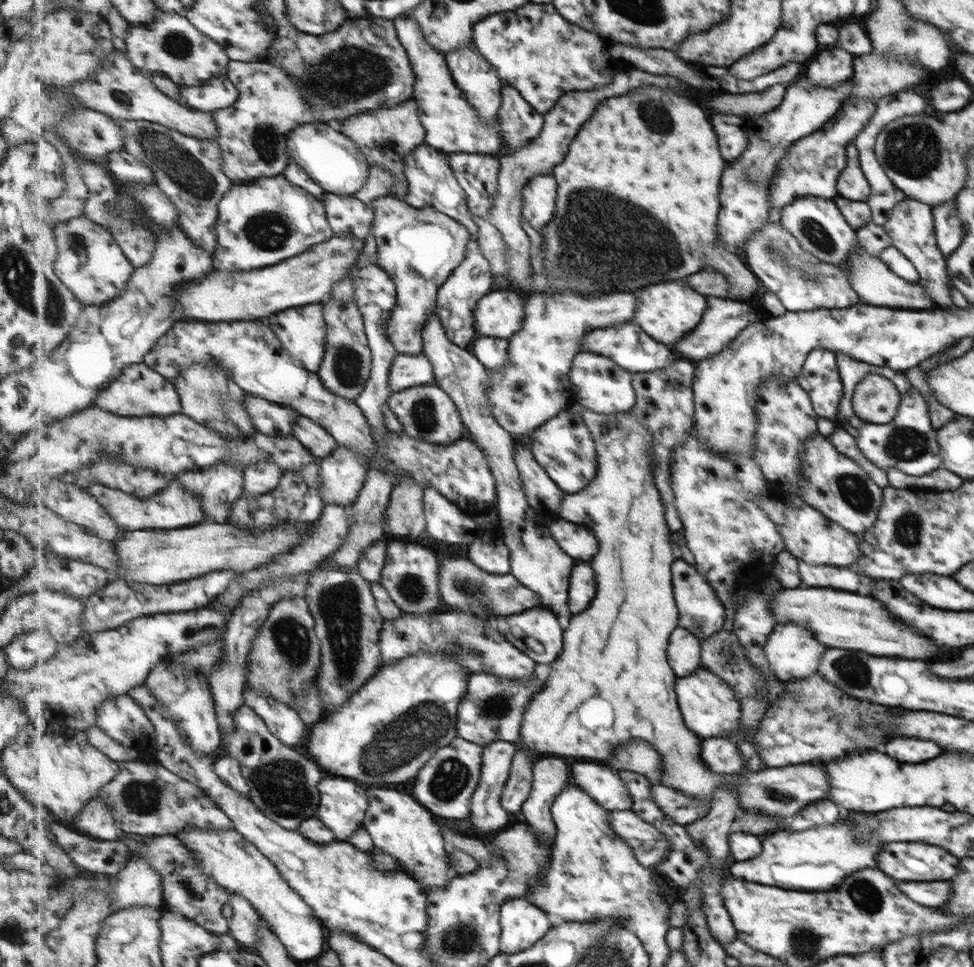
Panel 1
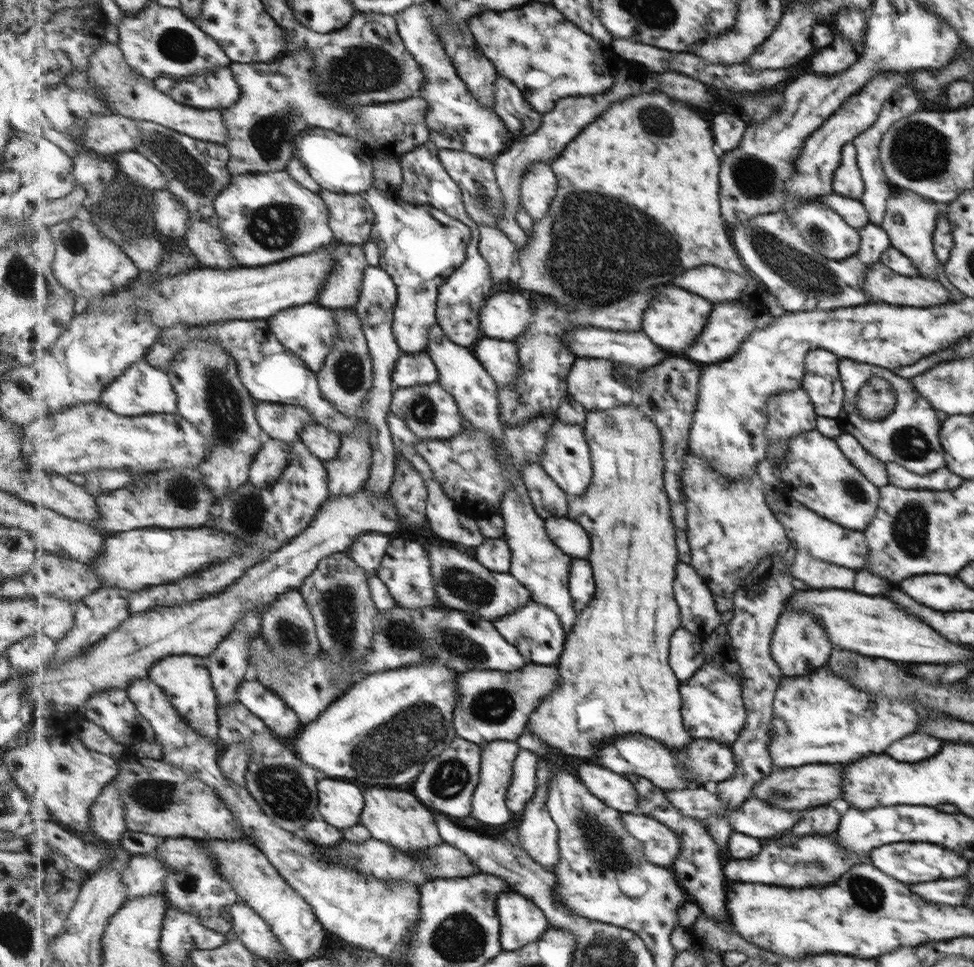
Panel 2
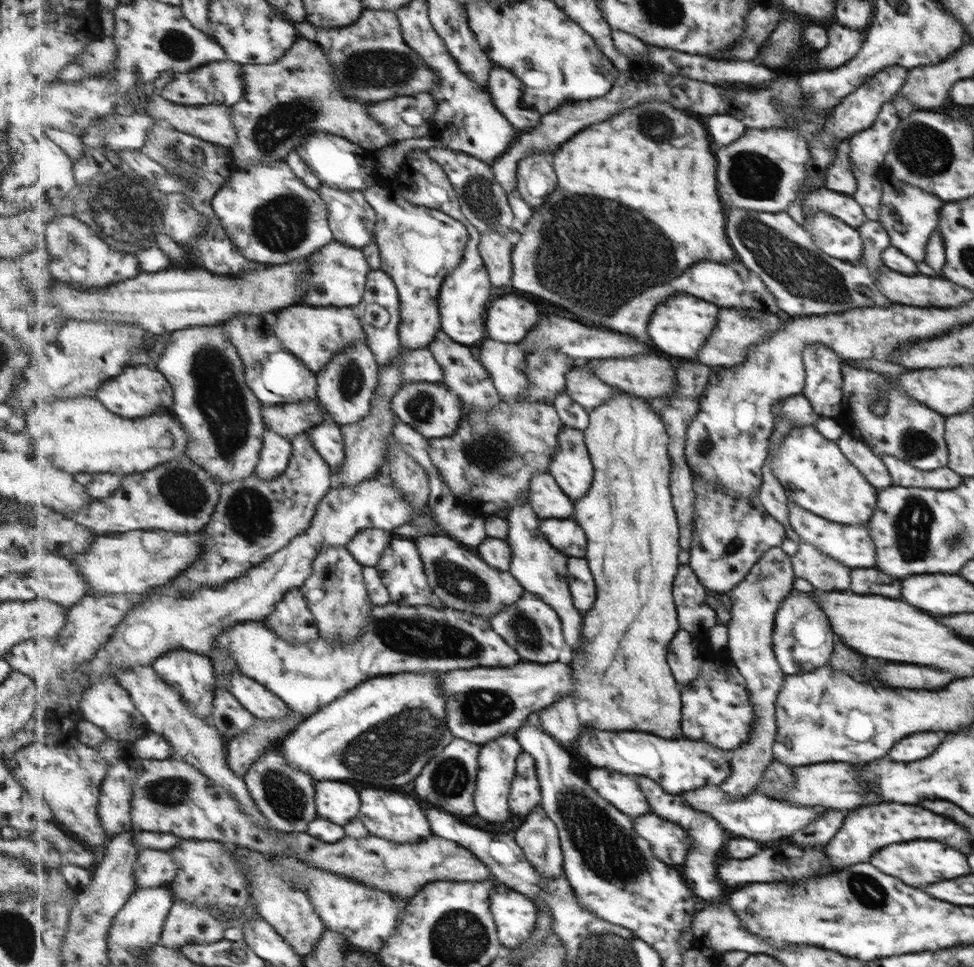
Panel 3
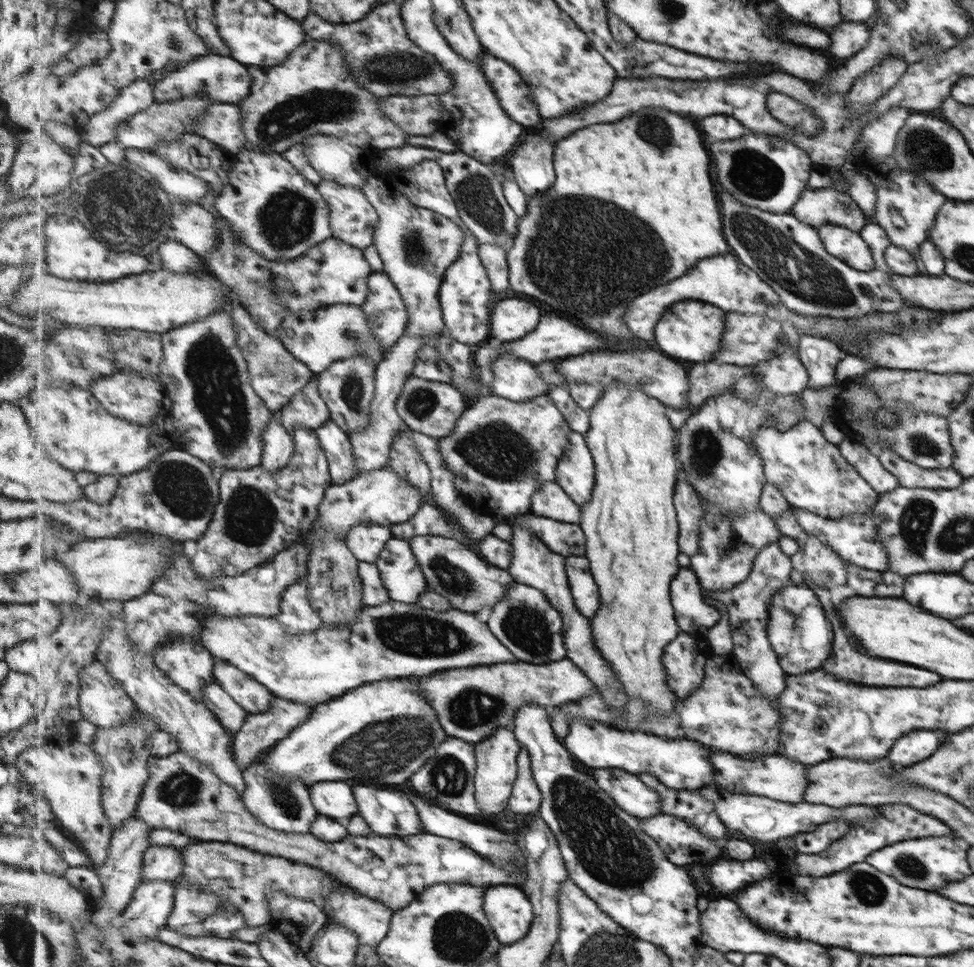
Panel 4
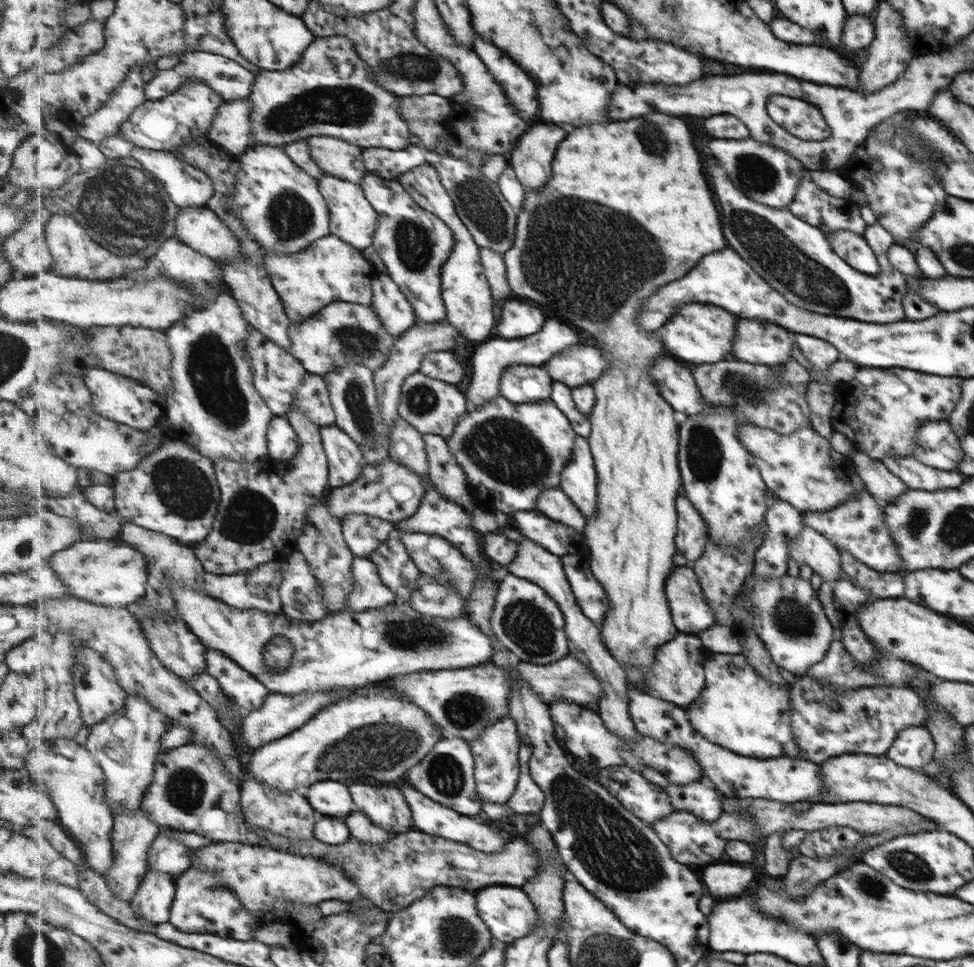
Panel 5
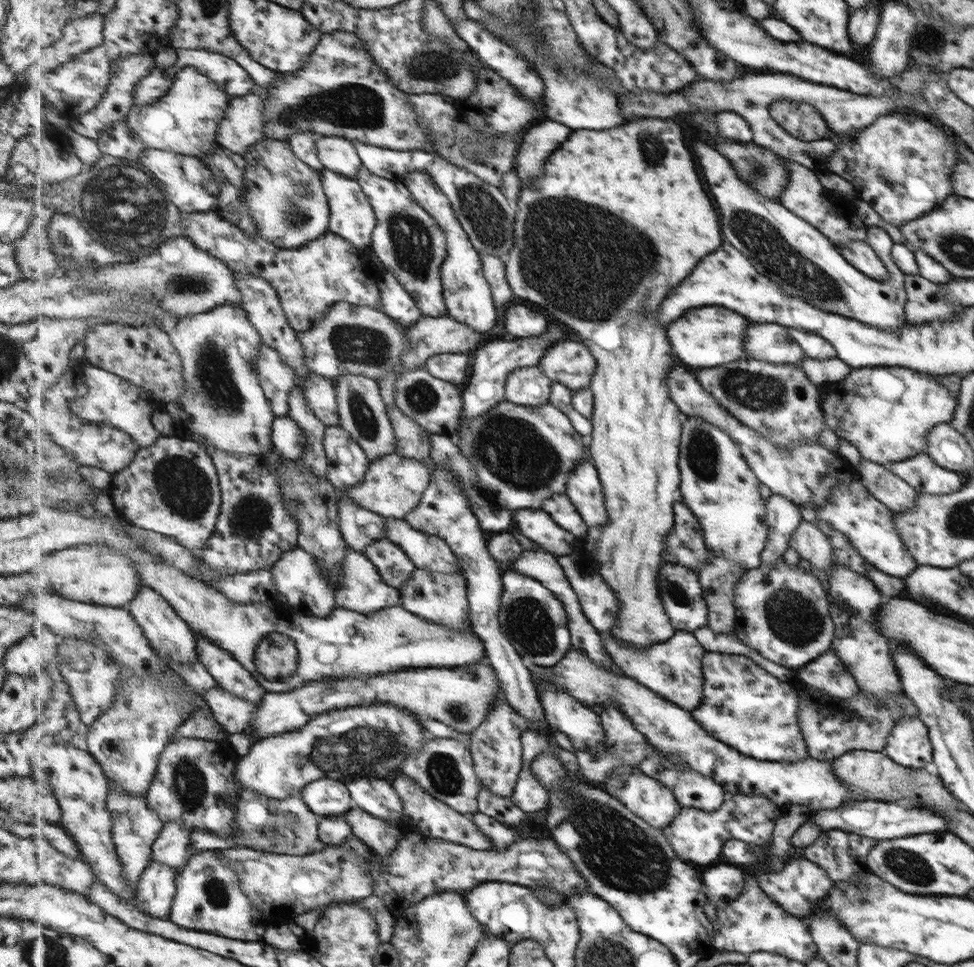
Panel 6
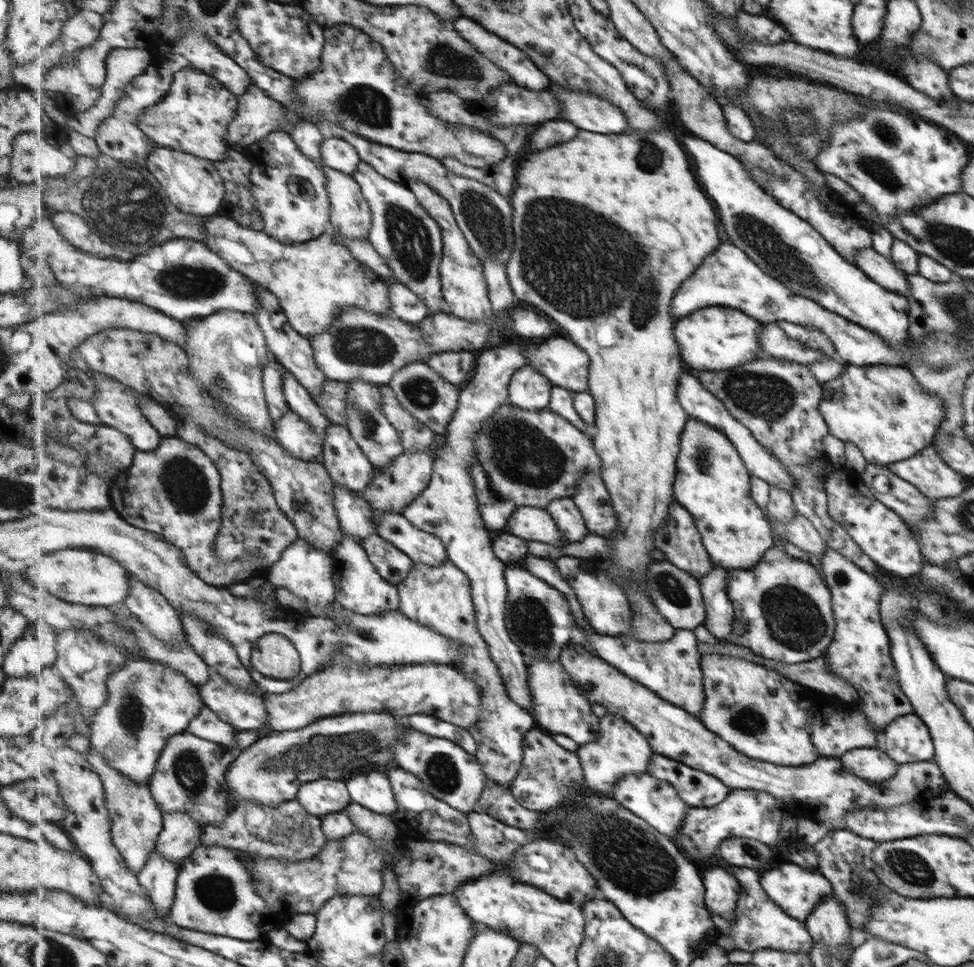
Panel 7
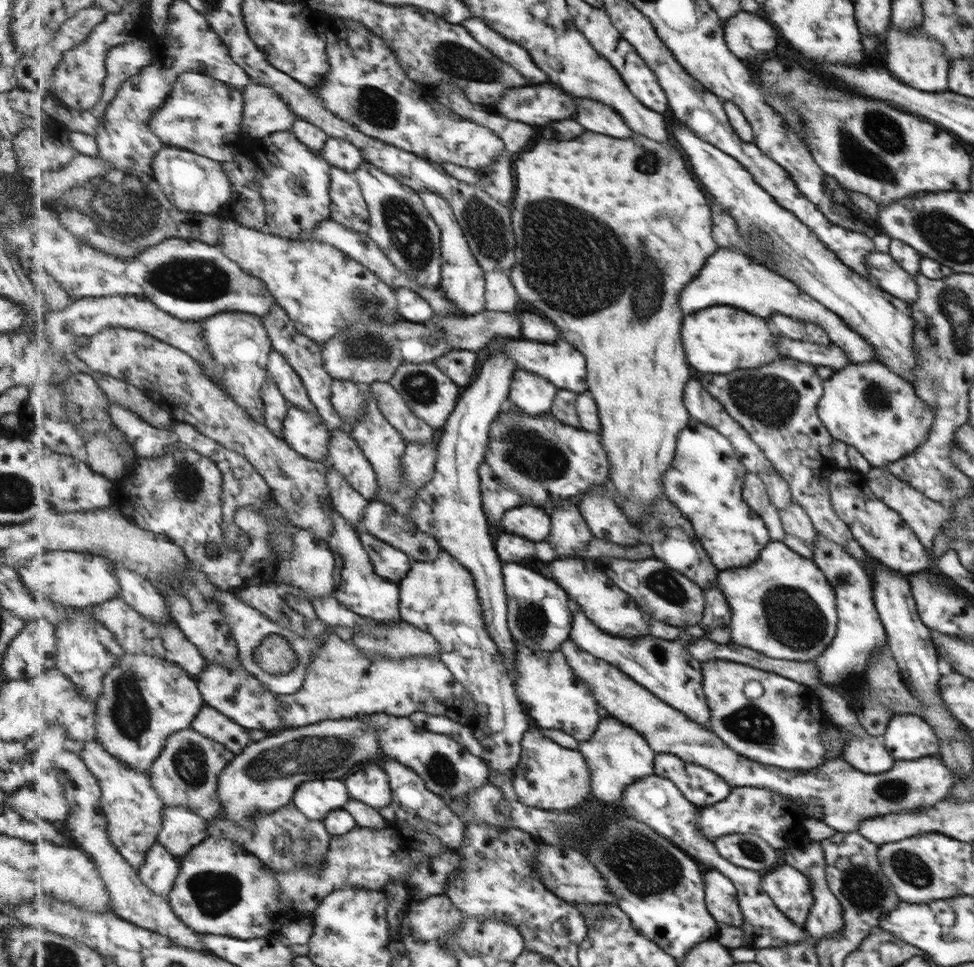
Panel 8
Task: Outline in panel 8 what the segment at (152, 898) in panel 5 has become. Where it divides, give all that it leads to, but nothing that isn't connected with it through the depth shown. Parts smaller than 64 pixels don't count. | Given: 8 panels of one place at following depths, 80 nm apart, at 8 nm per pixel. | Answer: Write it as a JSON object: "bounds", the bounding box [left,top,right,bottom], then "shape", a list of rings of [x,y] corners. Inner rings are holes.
{"bounds":[139,841,181,900],"shape":[[[156,841],[146,855],[146,864],[139,870],[142,881],[155,894],[170,900],[176,878],[181,869],[180,858],[171,854],[167,847]]]}

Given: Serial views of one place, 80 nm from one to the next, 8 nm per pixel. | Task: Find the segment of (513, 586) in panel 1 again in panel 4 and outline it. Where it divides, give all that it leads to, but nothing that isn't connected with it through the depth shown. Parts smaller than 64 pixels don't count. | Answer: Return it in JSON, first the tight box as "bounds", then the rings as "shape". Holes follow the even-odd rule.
{"bounds":[409,536,516,613],"shape":[[[414,536],[409,540],[418,563],[426,574],[428,586],[448,598],[455,609],[476,613],[483,608],[493,609],[516,583],[508,569],[491,565],[474,548],[454,538],[444,536]]]}

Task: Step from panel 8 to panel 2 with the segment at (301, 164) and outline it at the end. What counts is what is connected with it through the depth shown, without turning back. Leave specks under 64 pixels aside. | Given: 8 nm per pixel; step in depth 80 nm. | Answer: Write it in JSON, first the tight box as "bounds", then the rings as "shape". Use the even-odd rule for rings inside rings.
{"bounds":[215,170,336,267],"shape":[[[286,170],[233,176],[231,184],[216,198],[215,206],[231,255],[241,267],[275,265],[294,257],[319,252],[319,249],[331,246],[336,241],[334,231],[330,228],[330,210],[323,197],[299,184]]]}

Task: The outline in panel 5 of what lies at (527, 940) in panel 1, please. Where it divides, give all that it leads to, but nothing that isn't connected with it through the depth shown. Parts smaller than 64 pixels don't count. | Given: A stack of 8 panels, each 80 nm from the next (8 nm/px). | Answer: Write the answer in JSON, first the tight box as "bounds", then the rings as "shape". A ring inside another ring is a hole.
{"bounds":[476,885,540,945],"shape":[[[491,885],[476,893],[478,911],[490,927],[496,941],[510,945],[523,937],[528,937],[540,927],[538,909],[531,902],[530,895],[522,887],[511,885]]]}

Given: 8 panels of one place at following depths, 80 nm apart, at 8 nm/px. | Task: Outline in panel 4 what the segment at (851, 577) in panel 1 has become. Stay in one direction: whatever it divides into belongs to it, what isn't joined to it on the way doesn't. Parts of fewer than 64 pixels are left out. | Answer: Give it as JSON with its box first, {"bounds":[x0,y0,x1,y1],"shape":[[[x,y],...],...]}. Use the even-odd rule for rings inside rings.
{"bounds":[789,535,846,586],"shape":[[[802,535],[797,552],[789,558],[792,570],[805,574],[815,586],[846,585],[846,563],[814,536]]]}

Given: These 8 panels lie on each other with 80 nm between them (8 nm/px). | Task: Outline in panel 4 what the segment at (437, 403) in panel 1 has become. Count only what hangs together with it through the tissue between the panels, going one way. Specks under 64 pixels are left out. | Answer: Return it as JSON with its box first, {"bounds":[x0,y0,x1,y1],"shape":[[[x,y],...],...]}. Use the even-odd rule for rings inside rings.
{"bounds":[396,376,470,439],"shape":[[[411,376],[397,399],[396,407],[406,426],[427,436],[442,439],[451,436],[461,419],[461,414],[469,408],[470,402],[465,402],[465,397],[452,383],[427,381]]]}

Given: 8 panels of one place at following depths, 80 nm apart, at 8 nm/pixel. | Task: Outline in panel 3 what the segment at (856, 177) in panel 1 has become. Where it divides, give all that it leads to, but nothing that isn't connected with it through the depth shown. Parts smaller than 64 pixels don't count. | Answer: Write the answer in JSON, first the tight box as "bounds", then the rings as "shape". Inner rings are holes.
{"bounds":[823,141,855,195],"shape":[[[840,141],[836,146],[834,159],[826,169],[826,178],[823,184],[825,188],[839,191],[844,195],[851,195],[855,192],[855,188],[852,187],[849,154],[848,141]]]}

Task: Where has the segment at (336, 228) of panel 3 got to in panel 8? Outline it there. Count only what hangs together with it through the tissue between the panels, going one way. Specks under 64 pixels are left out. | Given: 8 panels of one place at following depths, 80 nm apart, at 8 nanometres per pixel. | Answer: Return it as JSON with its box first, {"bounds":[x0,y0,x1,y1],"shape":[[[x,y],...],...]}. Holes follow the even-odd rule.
{"bounds":[330,166,370,233],"shape":[[[336,166],[331,169],[330,177],[330,195],[333,202],[331,218],[355,232],[369,233],[370,207],[358,179]]]}

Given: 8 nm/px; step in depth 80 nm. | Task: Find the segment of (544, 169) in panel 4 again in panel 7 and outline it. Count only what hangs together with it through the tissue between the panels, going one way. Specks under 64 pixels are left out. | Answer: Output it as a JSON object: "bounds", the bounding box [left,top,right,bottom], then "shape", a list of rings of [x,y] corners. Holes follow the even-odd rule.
{"bounds":[529,120,577,152],"shape":[[[551,120],[541,124],[533,134],[530,134],[529,146],[531,152],[539,152],[551,146],[557,146],[559,142],[569,142],[577,136],[577,126],[573,126],[571,122],[565,120]]]}

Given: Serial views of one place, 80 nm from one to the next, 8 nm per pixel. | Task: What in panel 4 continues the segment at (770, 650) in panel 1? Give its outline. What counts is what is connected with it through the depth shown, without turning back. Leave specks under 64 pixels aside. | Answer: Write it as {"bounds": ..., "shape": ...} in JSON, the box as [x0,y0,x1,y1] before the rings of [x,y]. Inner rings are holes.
{"bounds":[766,581,834,676],"shape":[[[788,581],[772,594],[769,604],[766,633],[785,676],[819,669],[829,656],[834,634],[813,589]]]}

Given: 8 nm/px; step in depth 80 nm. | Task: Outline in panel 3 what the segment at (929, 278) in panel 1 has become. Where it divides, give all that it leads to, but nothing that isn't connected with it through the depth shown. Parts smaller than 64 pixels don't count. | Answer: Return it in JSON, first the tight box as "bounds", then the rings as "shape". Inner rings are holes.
{"bounds":[876,167,944,263],"shape":[[[884,167],[880,171],[880,179],[882,183],[881,212],[876,221],[882,223],[882,227],[885,228],[890,238],[890,246],[900,250],[907,258],[913,259],[914,263],[925,262],[926,246],[929,244],[931,234],[938,227],[944,201],[933,194],[927,194],[925,190],[918,187],[899,182],[897,178],[891,180]]]}

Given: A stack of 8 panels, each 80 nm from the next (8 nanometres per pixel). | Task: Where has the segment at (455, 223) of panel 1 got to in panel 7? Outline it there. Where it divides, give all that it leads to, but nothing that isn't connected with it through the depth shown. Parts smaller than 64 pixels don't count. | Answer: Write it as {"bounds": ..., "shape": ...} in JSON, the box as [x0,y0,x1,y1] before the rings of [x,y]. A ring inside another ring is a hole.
{"bounds":[352,161,445,316],"shape":[[[365,161],[358,164],[358,169],[352,175],[362,186],[363,194],[370,203],[374,217],[370,237],[367,240],[385,259],[385,263],[393,269],[395,279],[409,286],[419,295],[419,299],[427,304],[431,310],[431,316],[445,312],[441,274],[445,243],[439,223],[419,202],[417,195],[409,185],[395,182],[386,175],[379,174],[374,166]]]}

